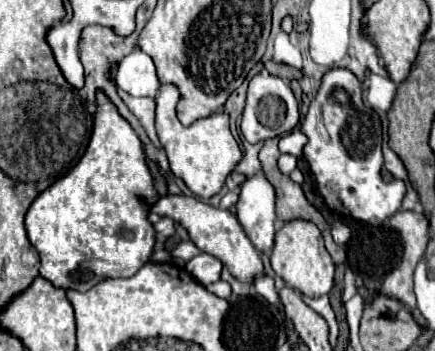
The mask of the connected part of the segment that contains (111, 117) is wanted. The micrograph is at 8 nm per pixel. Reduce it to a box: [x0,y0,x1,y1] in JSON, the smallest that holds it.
[25,91,159,291]

